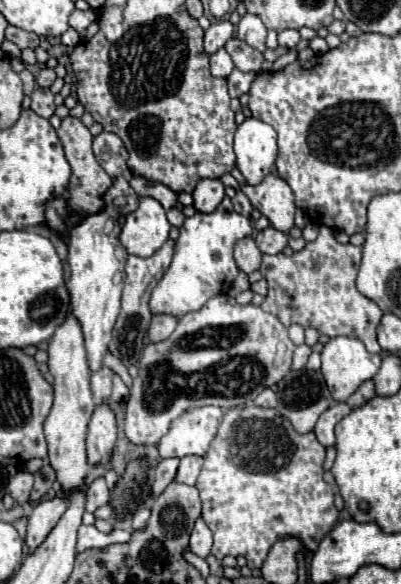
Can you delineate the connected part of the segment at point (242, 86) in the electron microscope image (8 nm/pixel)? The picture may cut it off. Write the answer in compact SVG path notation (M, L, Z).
M233 68L233 72L231 72L229 78L227 78L227 82L229 82L229 94L231 94L233 98L239 98L241 94L249 92L251 82L253 82L257 76L259 76L259 72L241 72L241 70Z

